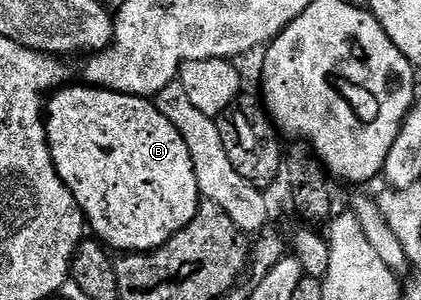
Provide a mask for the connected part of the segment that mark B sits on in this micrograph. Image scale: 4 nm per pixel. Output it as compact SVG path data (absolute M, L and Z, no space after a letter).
M64 86L50 97L49 111L45 116L47 138L51 146L51 160L55 164L56 174L63 179L67 189L72 192L80 208L83 209L83 214L90 231L92 228L96 232L92 233L108 249L120 248L120 253L123 254L155 251L156 248L161 247L165 242L169 242L169 238L173 238L176 232L187 228L189 222L193 222L193 218L199 213L201 195L195 180L194 164L190 159L189 152L182 138L170 121L158 112L150 99L141 96L128 96L125 92L110 92L108 88L93 88L90 86L82 86L83 88L71 87Z

